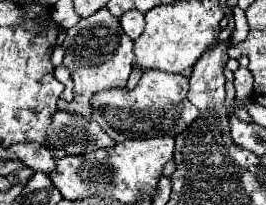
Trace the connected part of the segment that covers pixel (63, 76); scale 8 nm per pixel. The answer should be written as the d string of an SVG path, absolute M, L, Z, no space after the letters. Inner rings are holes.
M60 65L55 68L54 76L66 87L66 96L60 96L59 98L66 102L72 101L74 97L73 93L74 85L69 70L65 68L63 65Z

